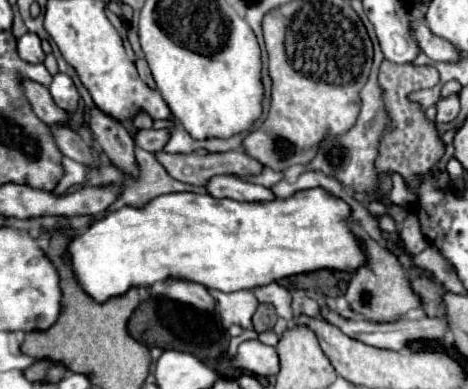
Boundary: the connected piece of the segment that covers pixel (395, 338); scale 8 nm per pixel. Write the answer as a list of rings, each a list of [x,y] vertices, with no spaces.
[[[322,305],[320,307],[320,315],[336,325],[342,333],[346,333],[348,337],[352,339],[358,339],[366,345],[372,345],[372,347],[380,347],[380,349],[392,349],[392,351],[398,351],[402,349],[408,341],[414,341],[414,339],[424,339],[424,337],[430,337],[430,339],[442,339],[444,333],[446,333],[446,323],[442,319],[430,319],[430,317],[420,317],[420,319],[396,319],[396,321],[390,321],[390,323],[372,323],[372,321],[354,321],[354,319],[346,319],[342,317],[340,313],[336,313],[334,309]]]

